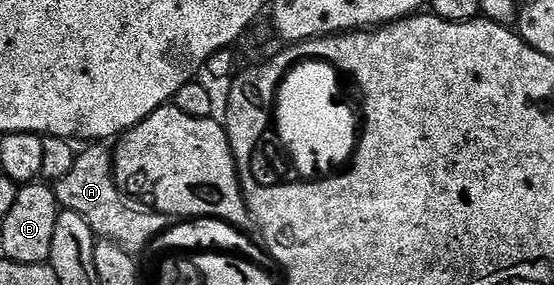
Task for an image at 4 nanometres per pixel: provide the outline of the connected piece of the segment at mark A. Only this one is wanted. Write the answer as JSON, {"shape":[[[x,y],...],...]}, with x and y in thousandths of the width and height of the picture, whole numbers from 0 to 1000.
{"shape":[[[159,509],[153,530],[146,526],[134,565],[134,593],[119,607],[97,646],[101,702],[110,730],[132,740],[155,775],[173,832],[195,839],[211,853],[220,874],[240,888],[253,888],[260,863],[273,856],[287,825],[303,804],[296,765],[280,733],[244,740],[231,726],[233,702],[226,695],[215,656],[209,653],[206,611],[206,544],[188,509]]]}

